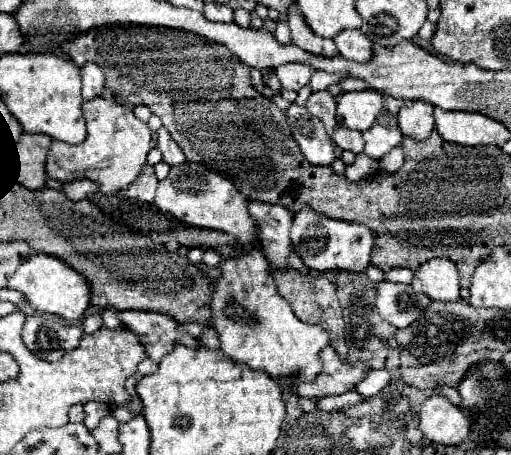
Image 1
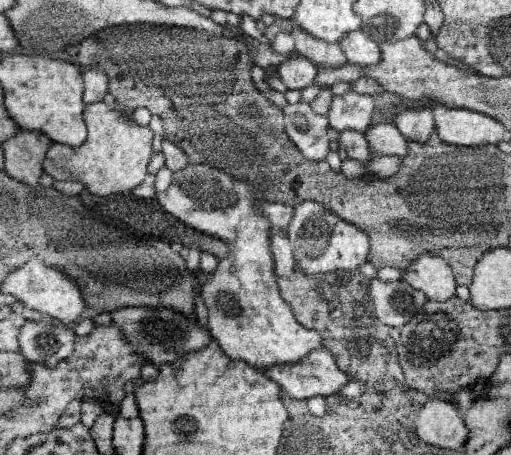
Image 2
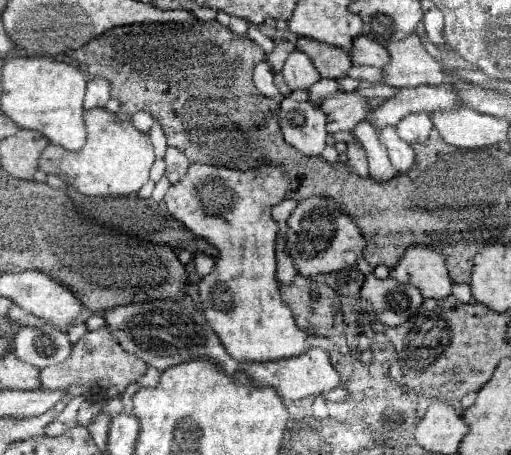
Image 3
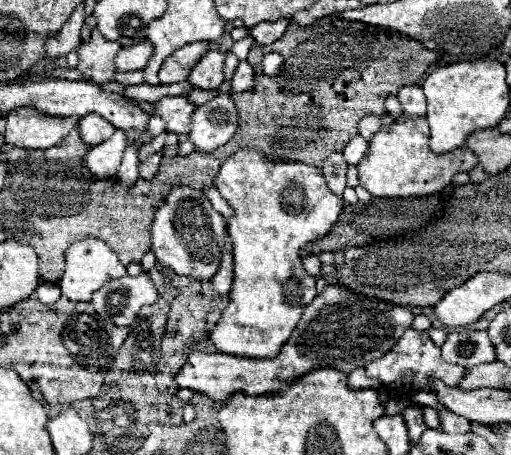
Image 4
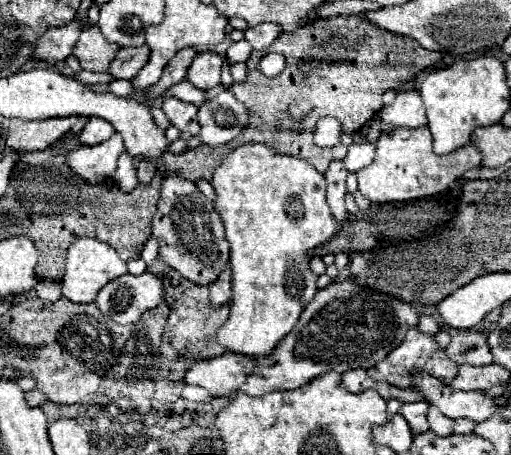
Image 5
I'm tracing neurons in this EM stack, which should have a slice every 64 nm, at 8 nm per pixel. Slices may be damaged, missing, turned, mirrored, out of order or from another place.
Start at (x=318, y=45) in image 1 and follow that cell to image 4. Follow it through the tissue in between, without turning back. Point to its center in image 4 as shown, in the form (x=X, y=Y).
(x=176, y=69)

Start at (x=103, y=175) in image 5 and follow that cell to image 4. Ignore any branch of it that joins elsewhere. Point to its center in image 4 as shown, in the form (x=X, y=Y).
(x=101, y=162)

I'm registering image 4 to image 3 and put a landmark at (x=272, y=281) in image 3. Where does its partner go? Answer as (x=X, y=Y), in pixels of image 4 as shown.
(x=238, y=281)

